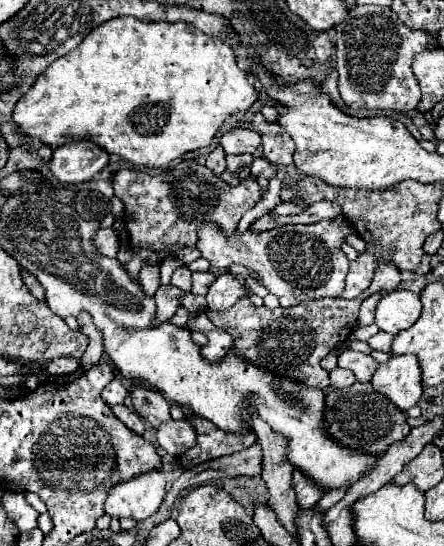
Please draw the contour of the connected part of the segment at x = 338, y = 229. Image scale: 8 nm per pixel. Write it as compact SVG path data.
M340 216L336 220L322 220L316 224L288 224L268 232L246 232L230 238L222 236L214 224L198 230L198 250L216 270L226 270L232 264L246 266L256 272L270 294L278 296L280 306L296 306L304 300L340 296L344 292L344 278L348 272L346 254L340 250L344 238L352 234L350 224Z

